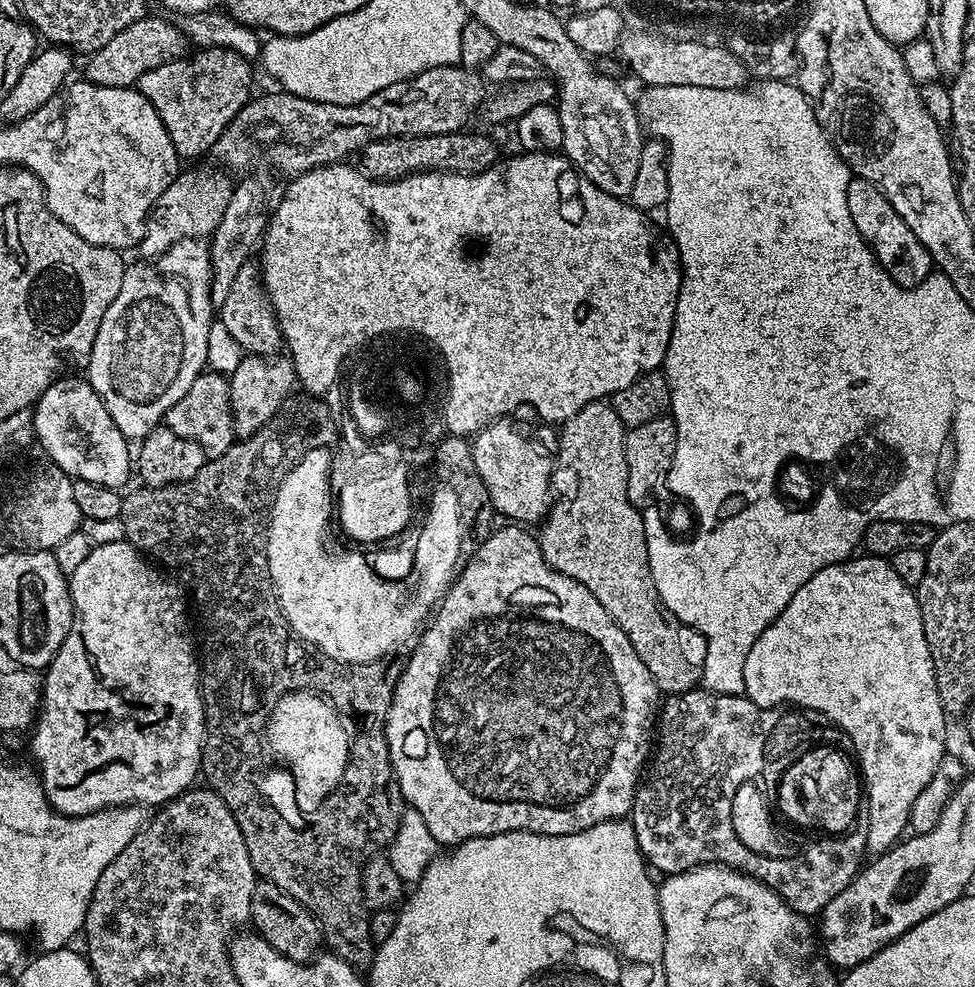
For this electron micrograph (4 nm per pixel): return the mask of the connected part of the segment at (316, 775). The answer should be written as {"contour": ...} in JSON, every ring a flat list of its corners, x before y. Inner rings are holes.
{"contour":[[321,681,292,688,292,696,288,696,288,700,276,708,276,716,272,716,272,748,276,748,276,752,268,756,268,761,273,766,284,764,289,768,294,780,296,804,304,814,320,808,321,802,341,783,348,768,352,745,341,720,344,721,324,692]]}

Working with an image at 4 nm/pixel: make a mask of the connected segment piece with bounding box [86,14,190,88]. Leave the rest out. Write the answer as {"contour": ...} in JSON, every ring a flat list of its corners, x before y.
{"contour":[[145,15,143,20,126,26,122,34,114,34,114,38,106,42,106,46,102,46,87,57,86,79,90,83,103,88,131,88,139,85,142,74,146,74,146,70,154,70,154,66,179,60,189,51,188,39,173,21,172,25,170,21,159,20,152,15]]}

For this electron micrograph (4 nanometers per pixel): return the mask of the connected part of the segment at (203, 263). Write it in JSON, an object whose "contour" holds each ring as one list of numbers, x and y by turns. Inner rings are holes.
{"contour":[[203,239,199,240,179,240,174,246,170,246,170,250,166,250,162,255,149,259,144,264,129,263,124,270,122,278,122,290,118,290,118,298,114,298,114,302,110,302,110,310,106,310,106,314,102,318,102,326,98,326,98,334,94,338,94,346,92,353,86,365,86,379,92,384,93,390,98,394,98,398,106,406,110,417,114,420,114,424,123,436,129,441,139,442,151,432,161,427,166,410,170,410,170,406,174,406,174,402,178,402,178,398,182,398,182,394,186,394,186,390,190,390,190,386,194,386,194,378,198,378,200,373,205,371,208,363,208,339,210,338,210,326,214,322,214,305,212,302,212,249]]}

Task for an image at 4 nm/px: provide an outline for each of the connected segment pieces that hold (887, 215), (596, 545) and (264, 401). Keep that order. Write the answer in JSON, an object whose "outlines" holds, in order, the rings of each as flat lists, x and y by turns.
{"outlines":[[[853,178,848,183,846,206,850,206,850,218,854,218,858,234,862,234,862,238,876,256,876,261,882,265,894,283,902,288,916,288,933,272,932,256,926,246,918,242,914,230,910,230,906,222,902,222,898,210,894,210,891,202,870,181]],[[596,400,592,404,582,406,582,410,578,410,578,414,574,414,574,418,565,420,563,424,559,425,558,432,560,432,560,449,558,449,557,452,555,449,554,452,554,467,550,485,551,491,554,493,554,499,551,501,547,516,544,517,538,528,540,549,546,558,546,562,554,570,558,570,562,574,574,578,579,584,584,584,586,590,590,590,590,594,594,594,594,598,598,598,598,602,602,602,602,610,606,610,606,614,610,614,610,618,614,618,614,622,622,630,622,634,626,634,630,638,630,646,634,646,634,654,638,654,638,658,642,658,642,666,646,666,646,670,650,670,650,678,654,678,656,687,661,693,671,694,673,692,693,691,702,680,704,655,706,654,704,637,701,636,699,632,688,627,685,621,678,619,678,617,663,604,660,600,658,590,654,586,654,578,648,565,644,517,641,509,634,507,633,504,628,501,628,495,626,494,628,471,626,470,626,450,624,449,626,429,623,422,618,418,618,414,613,410,611,403,605,402,604,400]],[[245,355,238,370,228,376,232,421,237,437,250,437,262,426,266,426,284,401,293,395,297,384,296,370,287,355]]]}

